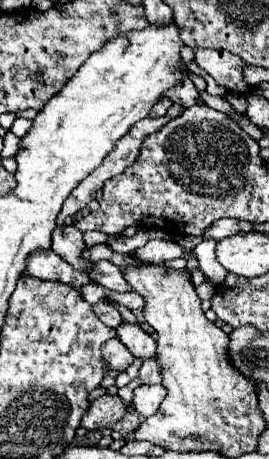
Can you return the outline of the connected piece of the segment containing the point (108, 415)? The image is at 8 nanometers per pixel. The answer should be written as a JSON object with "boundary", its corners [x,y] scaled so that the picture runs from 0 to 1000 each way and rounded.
{"boundary":[[[383,861],[338,874],[323,900],[301,913],[301,930],[331,939],[375,939],[390,930],[420,930],[465,908],[465,878],[442,861]]]}

